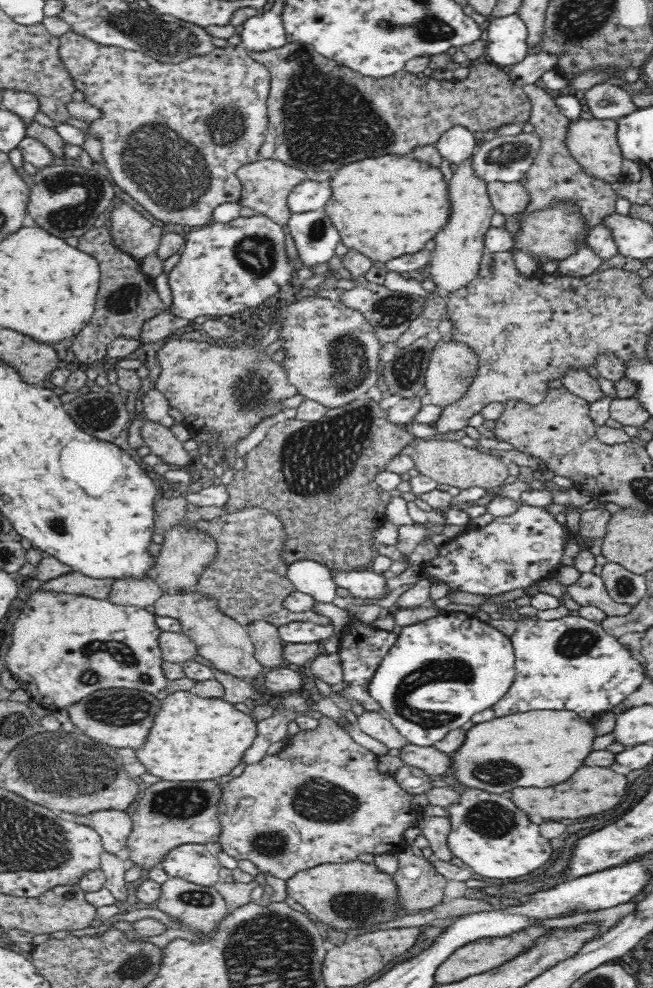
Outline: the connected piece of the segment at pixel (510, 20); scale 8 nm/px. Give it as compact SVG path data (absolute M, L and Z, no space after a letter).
M517 15L496 17L486 27L487 61L507 69L520 64L530 54L527 44L528 29Z

